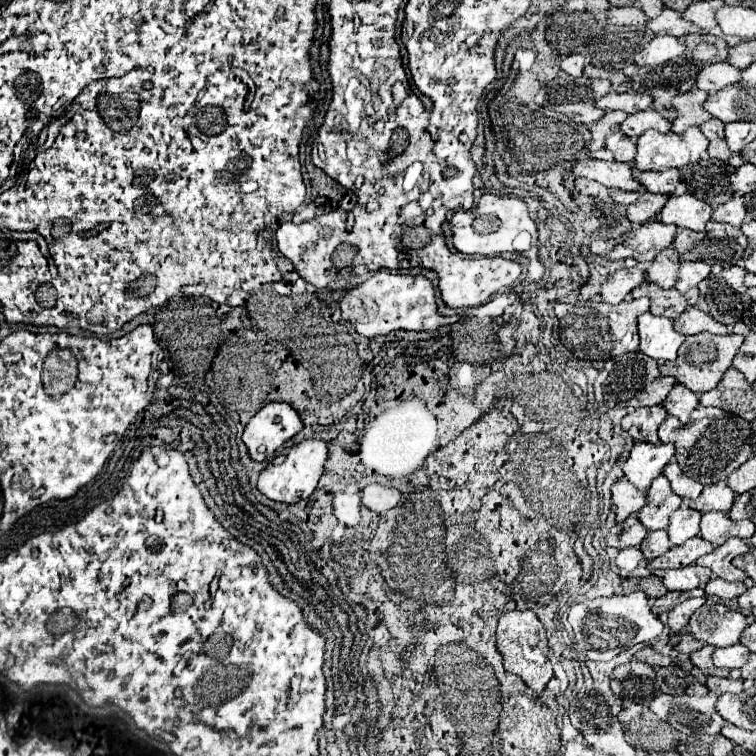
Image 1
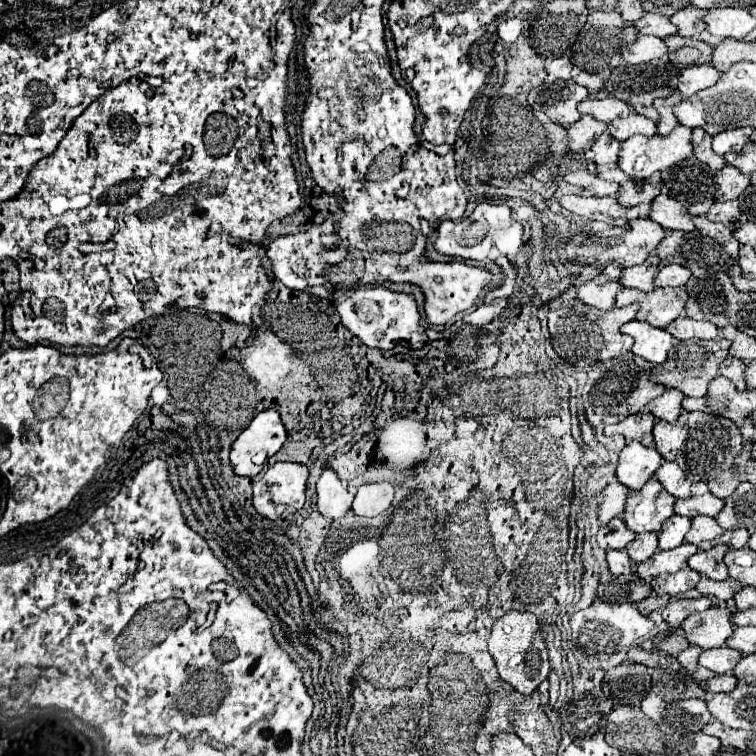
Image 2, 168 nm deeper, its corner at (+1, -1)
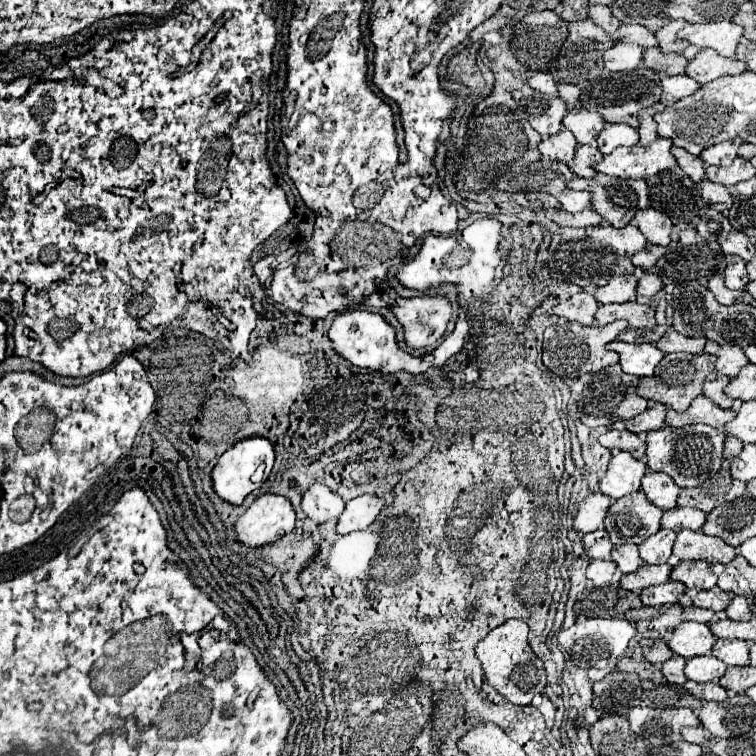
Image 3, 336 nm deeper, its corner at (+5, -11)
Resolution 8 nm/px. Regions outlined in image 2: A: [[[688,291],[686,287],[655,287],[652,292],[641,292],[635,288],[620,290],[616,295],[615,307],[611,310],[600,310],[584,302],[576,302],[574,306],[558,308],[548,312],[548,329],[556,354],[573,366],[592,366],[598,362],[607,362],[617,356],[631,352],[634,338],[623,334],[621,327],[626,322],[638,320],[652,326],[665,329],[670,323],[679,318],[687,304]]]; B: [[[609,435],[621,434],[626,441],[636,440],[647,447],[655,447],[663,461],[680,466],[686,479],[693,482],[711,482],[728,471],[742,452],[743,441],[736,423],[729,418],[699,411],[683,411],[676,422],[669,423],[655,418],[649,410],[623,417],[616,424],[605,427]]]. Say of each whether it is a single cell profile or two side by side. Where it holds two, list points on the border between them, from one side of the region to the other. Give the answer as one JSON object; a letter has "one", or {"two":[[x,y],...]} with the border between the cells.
{"A":{"two":[[615,307],[635,303],[638,306],[635,318]]},"B":{"two":[[657,419],[652,428],[655,446]]}}

